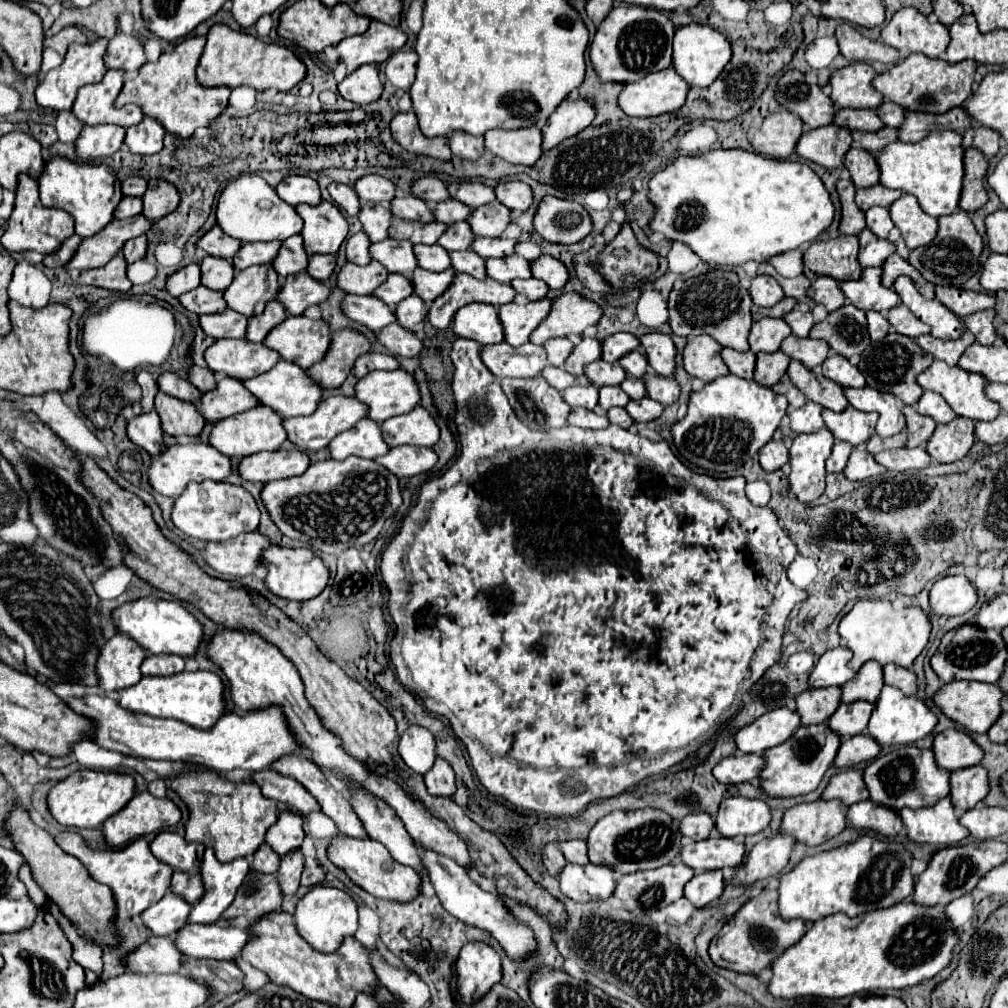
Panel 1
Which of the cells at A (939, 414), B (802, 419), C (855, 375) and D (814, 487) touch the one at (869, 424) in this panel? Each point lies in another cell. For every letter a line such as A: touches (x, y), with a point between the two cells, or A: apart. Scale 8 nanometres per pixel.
A: apart
B: touches (823, 418)
C: apart
D: touches (831, 432)

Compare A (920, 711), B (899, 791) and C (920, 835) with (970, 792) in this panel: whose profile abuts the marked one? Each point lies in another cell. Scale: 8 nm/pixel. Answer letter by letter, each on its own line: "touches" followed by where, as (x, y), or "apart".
A: apart
B: touches (949, 784)
C: touches (952, 805)

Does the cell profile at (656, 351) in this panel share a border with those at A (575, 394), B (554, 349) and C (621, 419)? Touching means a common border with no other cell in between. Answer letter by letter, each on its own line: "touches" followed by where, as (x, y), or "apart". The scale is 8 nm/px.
A: apart
B: apart
C: apart

